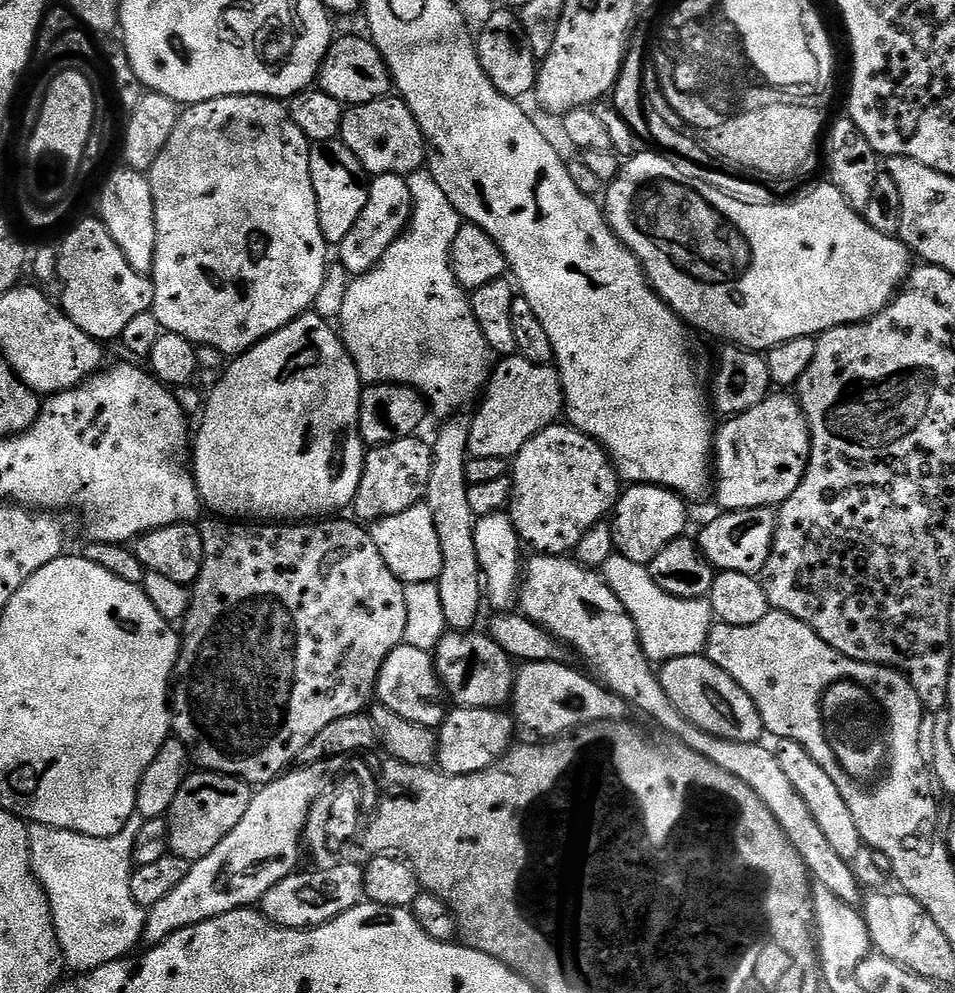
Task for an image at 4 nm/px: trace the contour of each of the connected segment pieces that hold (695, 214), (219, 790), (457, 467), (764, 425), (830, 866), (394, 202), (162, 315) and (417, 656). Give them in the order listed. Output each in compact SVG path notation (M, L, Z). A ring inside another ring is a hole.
M648 150L640 152L633 160L623 161L620 173L616 179L607 185L606 195L602 200L602 207L608 217L608 225L612 227L617 238L623 242L640 260L644 268L644 275L652 289L663 298L665 304L684 321L685 325L693 329L701 328L712 336L721 336L722 339L731 341L733 345L739 346L750 352L767 353L769 348L778 346L782 342L790 342L790 338L802 338L803 336L819 337L820 333L828 332L832 328L840 328L843 324L859 324L861 320L876 315L897 295L898 289L903 285L909 271L910 253L903 240L896 236L878 234L874 226L870 226L864 220L863 215L857 209L851 208L842 198L842 194L830 182L823 182L813 192L805 196L789 198L779 204L770 206L754 206L746 202L738 202L722 190L716 188L715 183L707 184L696 176L681 174L677 184L668 180L668 164L662 159L656 160L659 151Z
M192 770L185 775L182 786L166 817L168 822L168 851L173 856L189 862L206 858L246 814L246 806L252 801L253 785L240 779L239 776L227 776L225 772ZM196 771L196 772L192 772Z
M452 414L443 421L436 432L436 441L431 441L432 465L429 484L423 499L430 506L434 517L434 530L438 530L438 546L442 546L442 572L435 581L438 594L442 594L442 614L446 614L448 628L466 632L477 627L482 602L482 569L475 550L474 532L477 517L468 498L470 487L466 478L466 465L470 459L468 450L469 417ZM445 423L445 424L444 424Z
M770 394L758 406L723 423L714 436L714 492L716 488L720 508L734 512L786 503L798 490L812 452L808 420L799 403L788 394Z
M536 554L533 557L529 564L527 561L522 572L522 583L519 585L518 591L519 611L523 615L529 616L535 624L546 629L551 636L562 641L575 655L577 652L593 668L591 671L594 673L595 679L599 680L609 692L613 692L615 696L621 696L625 705L632 707L633 704L638 711L645 712L662 731L669 732L676 739L673 741L702 754L702 758L714 762L714 766L726 770L726 774L734 774L734 778L742 778L742 782L746 782L746 786L750 786L750 790L754 790L754 794L758 794L758 798L762 798L766 810L770 810L770 814L774 814L778 826L782 826L786 838L803 858L809 877L815 881L817 879L816 882L821 887L830 890L836 898L842 898L842 902L853 906L859 905L862 900L862 885L859 878L856 877L856 872L852 869L851 863L842 859L838 850L834 850L834 846L830 846L826 834L822 834L818 822L814 822L814 814L810 814L806 802L802 802L802 794L798 794L798 790L794 790L794 782L790 782L790 777L782 770L782 764L778 762L775 751L771 747L767 748L764 742L755 744L734 742L726 738L718 738L714 734L694 726L694 722L690 722L690 718L686 718L682 714L682 710L678 710L678 706L674 706L674 702L670 702L653 661L649 660L642 650L638 630L634 626L634 618L630 618L626 606L622 606L618 594L614 594L614 590L610 590L603 575L595 567L584 567L578 559L569 558L567 555Z
M394 174L372 176L368 184L366 206L362 206L362 214L358 214L358 222L350 226L350 234L342 238L338 246L340 264L355 278L369 272L377 262L390 250L390 246L404 233L408 220L412 216L412 195L407 179Z
M219 96L213 100L207 100L201 104L193 104L185 107L180 113L174 132L170 134L166 146L160 154L158 154L152 167L148 169L146 175L150 182L150 190L152 191L152 217L156 223L156 247L152 249L152 271L150 279L152 281L152 289L154 290L154 302L152 303L152 313L158 318L161 329L165 333L173 332L181 335L182 338L188 339L192 345L201 346L201 344L209 344L216 352L225 352L228 358L235 358L242 352L253 348L260 340L265 340L270 334L274 334L280 328L284 328L292 320L304 315L313 307L312 304L320 296L320 291L324 288L324 279L328 276L328 251L330 245L325 240L320 223L318 222L318 202L314 194L314 182L310 178L310 150L312 144L306 138L306 134L302 134L302 130L298 130L298 126L294 126L294 122L290 118L287 107L281 101L270 96Z
M399 644L382 662L374 696L383 707L394 710L394 714L402 714L402 718L410 718L410 722L418 722L427 728L439 729L445 720L446 691L436 672L433 653L418 650L418 646Z

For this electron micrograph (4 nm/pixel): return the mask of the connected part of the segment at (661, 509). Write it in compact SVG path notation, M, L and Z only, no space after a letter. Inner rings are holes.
M634 484L621 491L610 513L613 546L619 555L645 566L652 563L670 542L685 535L688 528L688 508L685 497L658 484Z

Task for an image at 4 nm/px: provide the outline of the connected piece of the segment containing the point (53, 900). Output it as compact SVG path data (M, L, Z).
M130 822L118 834L94 838L45 824L32 824L28 829L28 859L32 861L32 872L48 896L48 904L52 907L52 924L56 927L64 962L69 969L73 968L73 973L92 972L98 966L123 960L136 943L141 943L146 909L134 902L134 894L130 894L130 878L134 867L132 847L136 830L137 825Z

